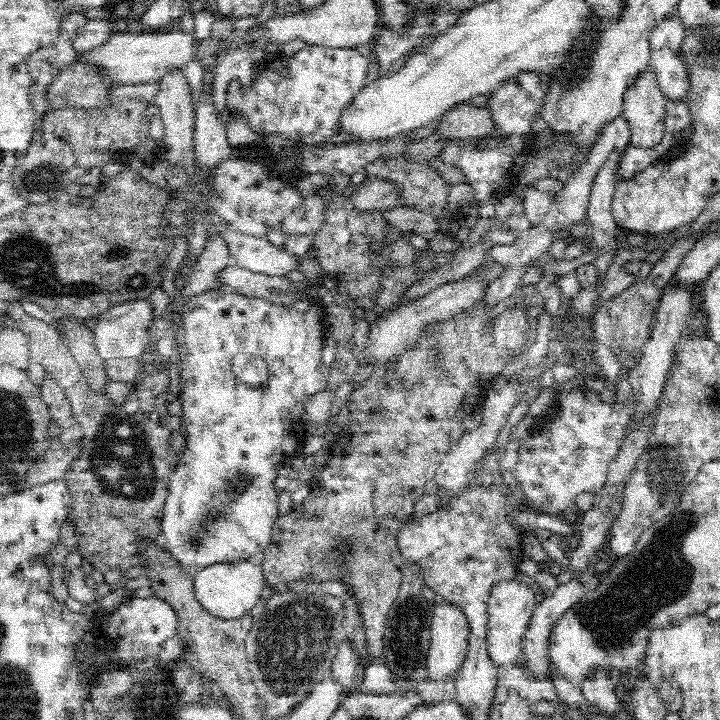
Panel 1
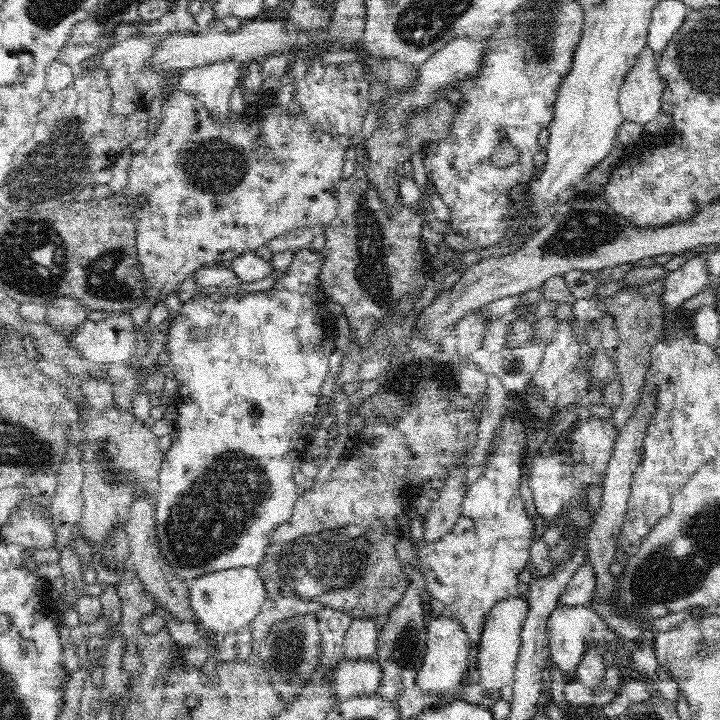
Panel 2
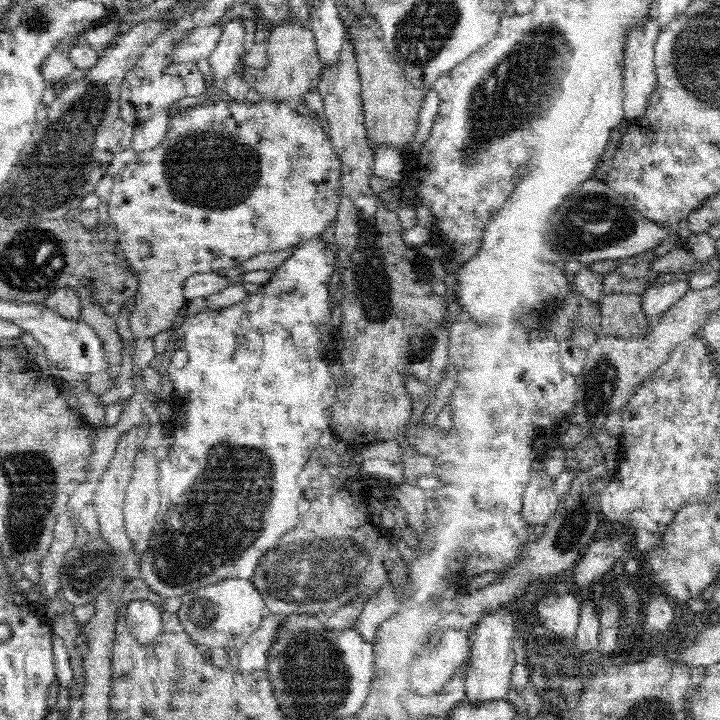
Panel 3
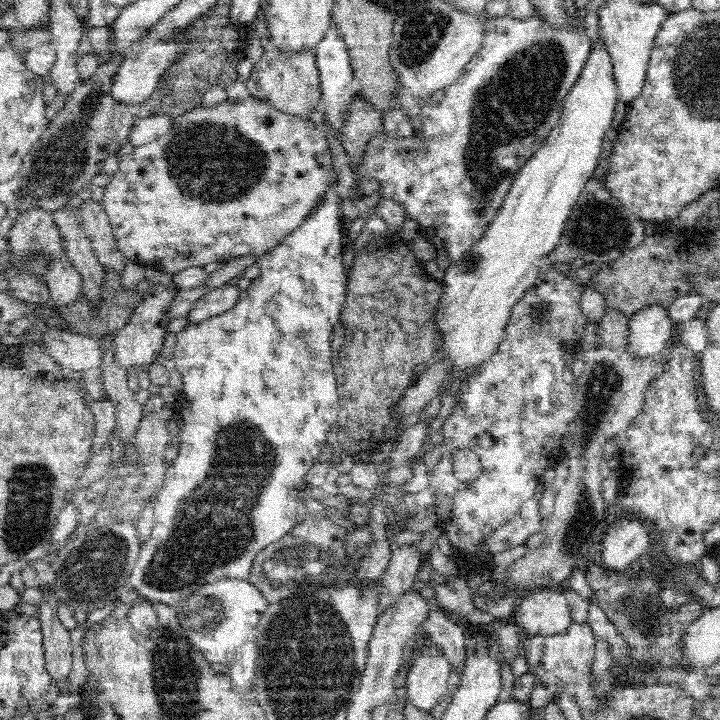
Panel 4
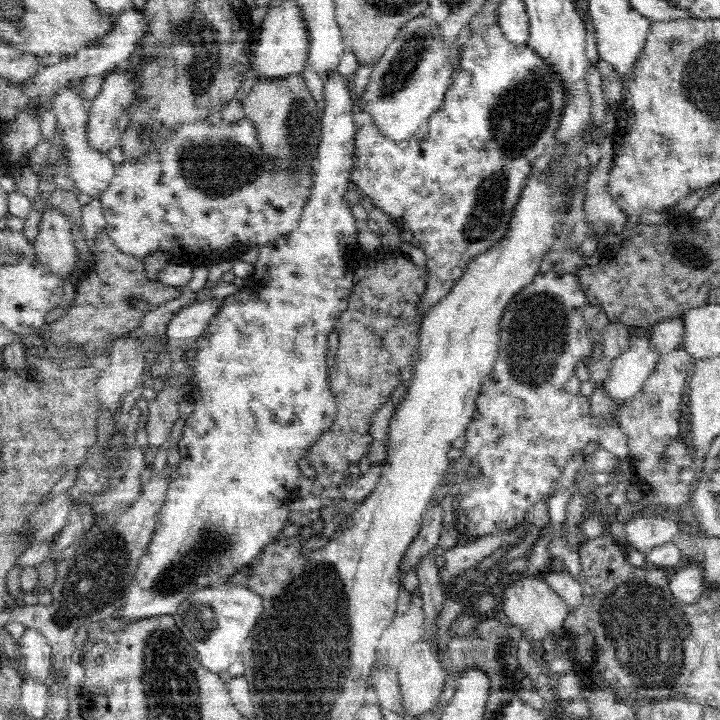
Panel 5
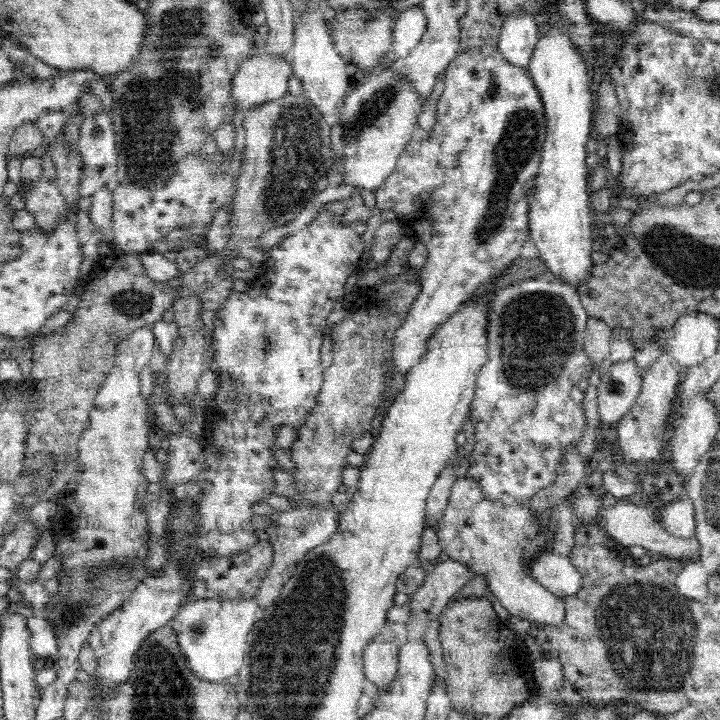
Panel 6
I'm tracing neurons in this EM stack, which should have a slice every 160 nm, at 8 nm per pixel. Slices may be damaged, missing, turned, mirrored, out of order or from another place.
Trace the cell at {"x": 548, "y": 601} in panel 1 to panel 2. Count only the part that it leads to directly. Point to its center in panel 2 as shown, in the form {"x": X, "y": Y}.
{"x": 579, "y": 593}

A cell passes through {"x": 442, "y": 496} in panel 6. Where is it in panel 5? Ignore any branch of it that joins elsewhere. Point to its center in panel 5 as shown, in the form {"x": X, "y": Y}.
{"x": 428, "y": 537}

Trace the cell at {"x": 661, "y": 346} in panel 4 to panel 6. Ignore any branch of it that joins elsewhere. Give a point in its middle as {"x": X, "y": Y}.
{"x": 621, "y": 387}

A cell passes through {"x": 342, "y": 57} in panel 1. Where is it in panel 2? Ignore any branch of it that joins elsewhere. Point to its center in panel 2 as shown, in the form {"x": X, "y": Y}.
{"x": 336, "y": 98}

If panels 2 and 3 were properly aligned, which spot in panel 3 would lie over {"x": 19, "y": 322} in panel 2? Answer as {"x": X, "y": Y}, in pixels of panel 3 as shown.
{"x": 17, "y": 329}

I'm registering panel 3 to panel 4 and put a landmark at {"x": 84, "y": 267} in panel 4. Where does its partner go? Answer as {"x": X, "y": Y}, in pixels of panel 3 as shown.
{"x": 82, "y": 274}

